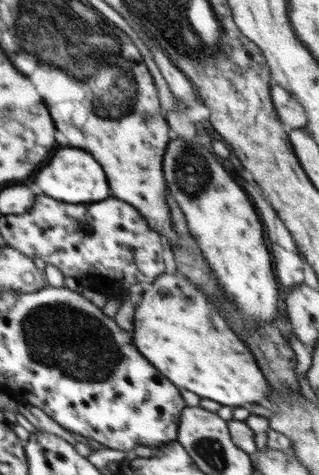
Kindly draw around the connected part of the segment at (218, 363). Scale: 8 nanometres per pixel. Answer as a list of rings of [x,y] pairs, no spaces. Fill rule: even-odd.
[[[164,272],[140,298],[134,319],[134,345],[176,387],[235,408],[266,399],[268,381],[250,349],[184,274]]]

